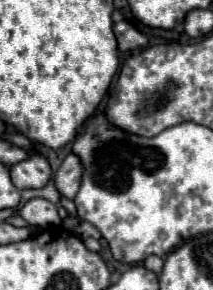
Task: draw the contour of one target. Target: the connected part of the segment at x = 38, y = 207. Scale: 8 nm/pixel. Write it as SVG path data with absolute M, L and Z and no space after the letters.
M30 199L20 209L20 217L30 225L40 225L40 227L58 227L60 225L56 205L46 199Z

